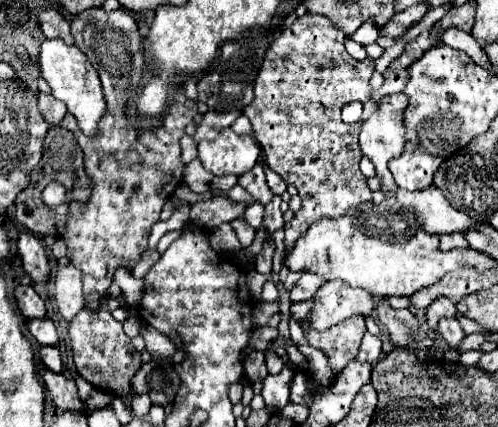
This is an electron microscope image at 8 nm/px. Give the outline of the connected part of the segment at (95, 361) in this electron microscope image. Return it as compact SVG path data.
M102 298L98 310L90 310L84 306L72 320L70 320L70 342L72 342L72 356L78 374L88 380L94 388L102 392L114 392L120 398L132 396L130 378L142 366L140 352L134 350L130 338L124 334L122 324L112 318L110 314L110 300Z

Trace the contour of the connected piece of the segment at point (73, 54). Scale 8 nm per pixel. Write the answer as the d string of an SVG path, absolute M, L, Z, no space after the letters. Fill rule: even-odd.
M54 38L54 40L44 40L40 44L40 72L48 86L52 88L52 96L68 106L68 112L72 112L78 120L78 126L84 134L92 134L98 128L100 116L104 116L104 96L102 96L102 86L96 68L88 62L86 54L82 54L76 46L64 44L64 40Z

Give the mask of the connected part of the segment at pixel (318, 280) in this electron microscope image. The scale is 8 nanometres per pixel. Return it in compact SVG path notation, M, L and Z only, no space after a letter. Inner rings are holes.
M308 272L308 274L302 274L302 278L296 282L296 286L290 290L290 300L292 302L300 302L300 300L308 300L312 298L318 288L324 284L324 278L314 274L314 272Z

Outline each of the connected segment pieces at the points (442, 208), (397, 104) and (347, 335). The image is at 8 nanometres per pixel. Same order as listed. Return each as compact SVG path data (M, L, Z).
M428 186L420 192L400 190L396 198L404 208L416 210L416 216L422 220L424 230L430 234L460 232L460 230L470 228L474 222L478 222L466 216L464 212L454 210L436 186Z
M404 92L400 94L390 94L382 98L380 104L380 112L376 112L376 116L370 116L360 132L360 150L364 152L364 156L368 156L374 162L376 168L376 176L380 178L382 184L382 194L384 196L396 196L398 186L388 170L388 162L396 156L402 154L404 144L406 144L406 130L404 130L404 112L408 108L408 96Z
M352 316L340 324L324 330L324 332L312 328L308 318L298 320L298 324L304 332L306 342L310 346L318 348L320 352L324 352L334 376L340 374L340 370L348 364L348 360L356 358L362 336L366 334L364 316Z

